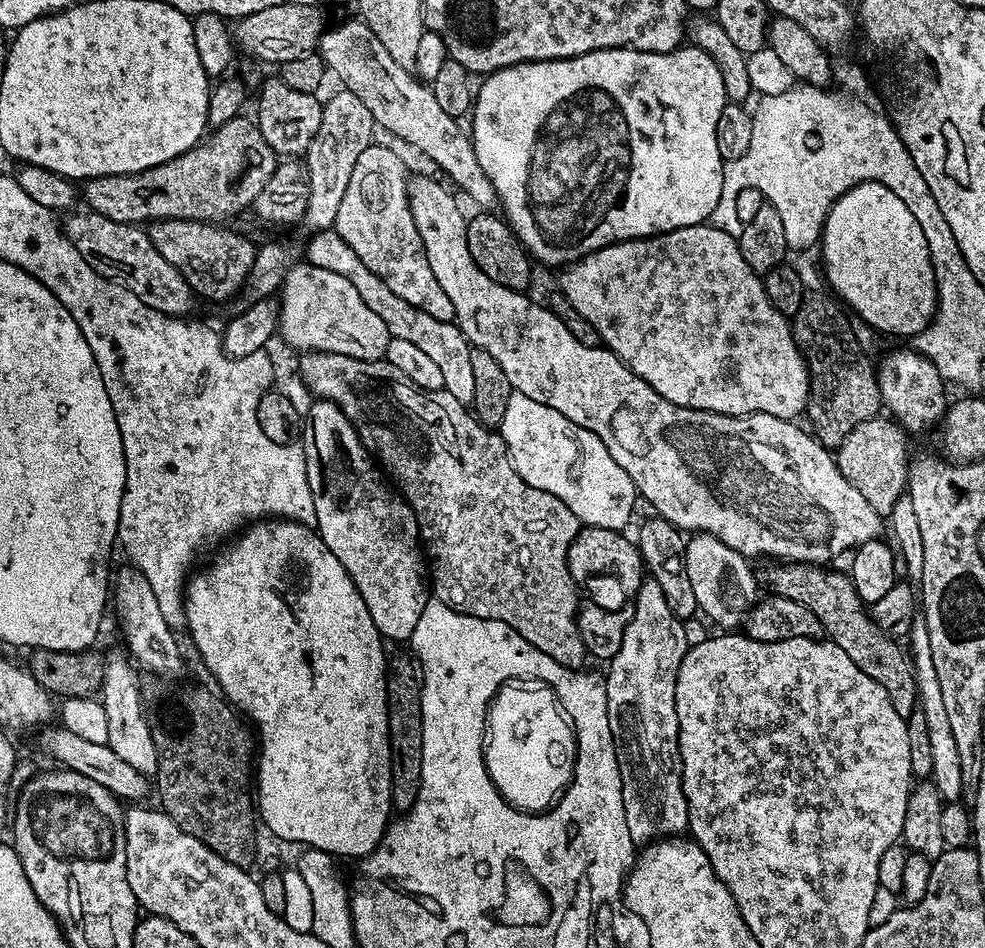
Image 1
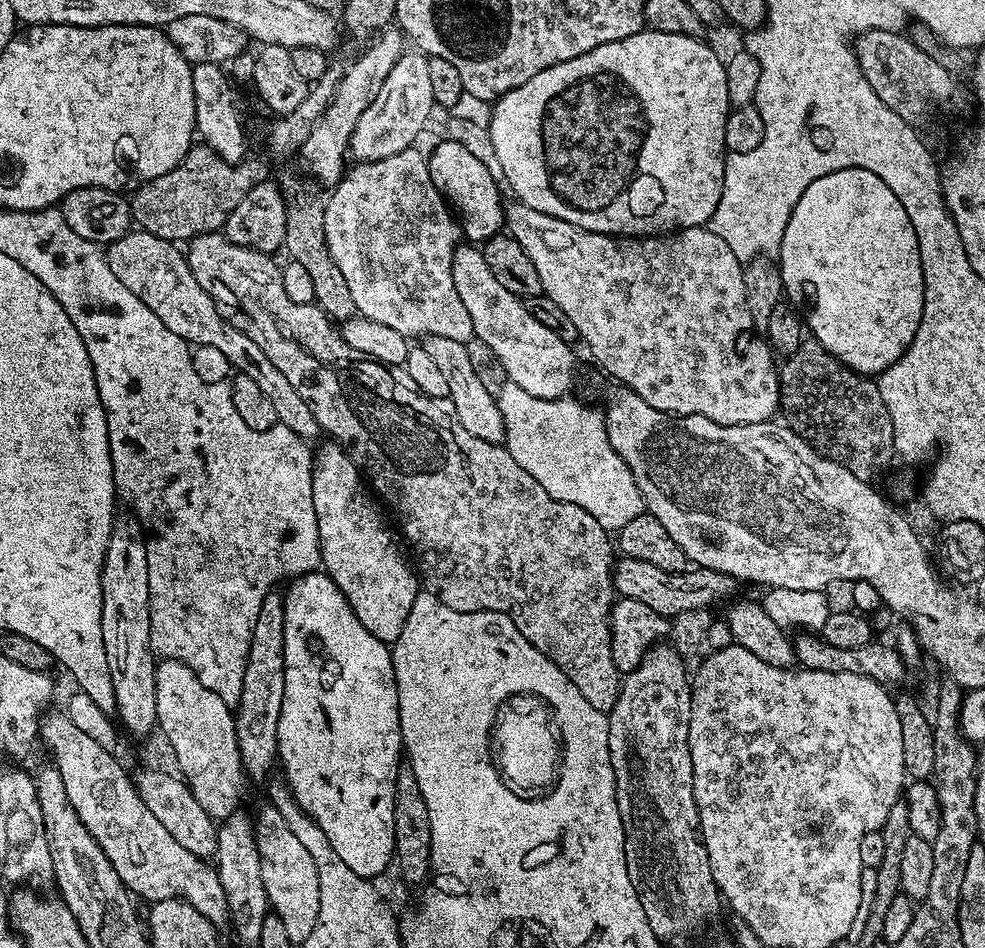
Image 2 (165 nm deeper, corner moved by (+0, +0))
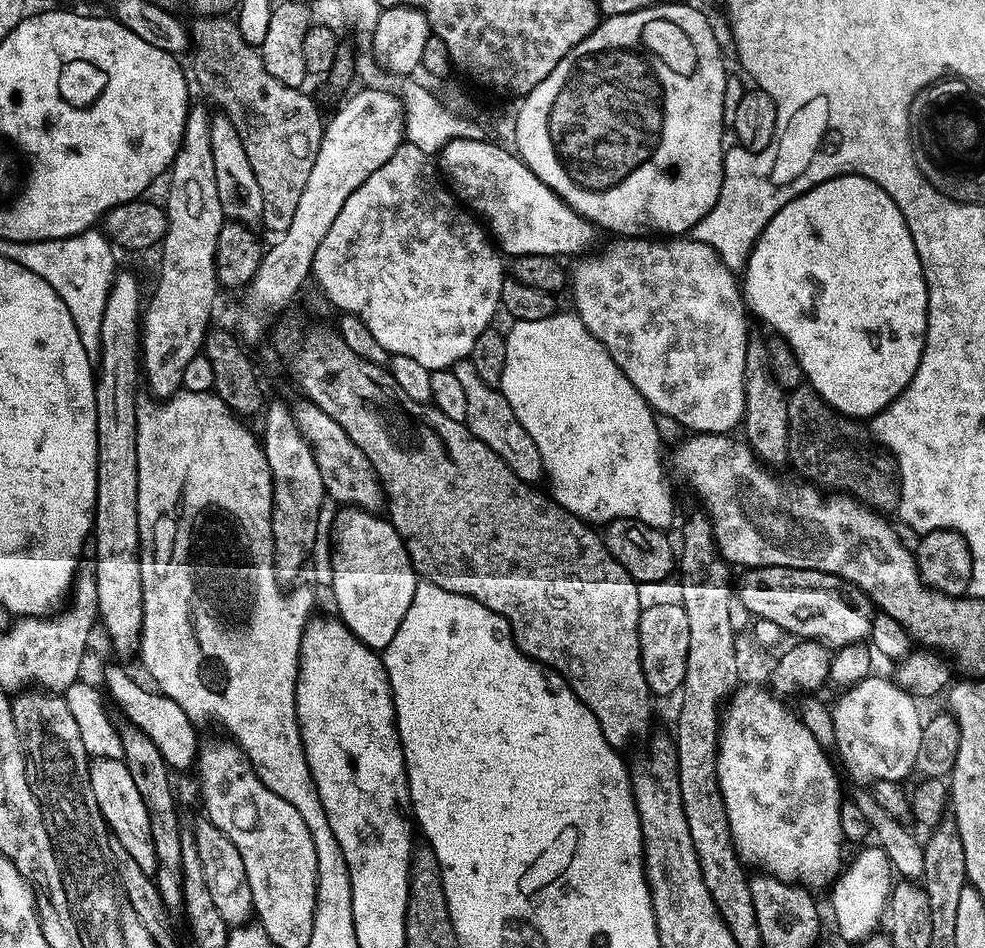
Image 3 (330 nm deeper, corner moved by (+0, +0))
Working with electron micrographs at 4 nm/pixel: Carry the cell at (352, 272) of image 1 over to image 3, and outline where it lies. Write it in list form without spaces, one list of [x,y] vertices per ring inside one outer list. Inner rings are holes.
[[[471,359],[459,360],[452,365],[450,371],[458,378],[458,383],[462,385],[462,391],[466,393],[466,421],[470,431],[475,434],[494,454],[498,454],[506,462],[518,478],[522,478],[527,484],[535,485],[536,479],[544,476],[542,458],[538,454],[538,446],[534,446],[534,438],[526,434],[526,430],[518,422],[510,402],[500,393],[499,387],[482,382],[482,377],[478,375],[478,370],[474,370]]]

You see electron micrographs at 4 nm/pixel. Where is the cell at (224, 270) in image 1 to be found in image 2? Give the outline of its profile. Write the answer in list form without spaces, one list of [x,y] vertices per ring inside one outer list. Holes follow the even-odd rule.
[[[214,231],[203,232],[201,236],[194,236],[187,241],[186,255],[194,278],[198,278],[198,286],[202,286],[202,290],[210,294],[210,298],[216,303],[218,314],[222,314],[226,322],[238,326],[238,330],[242,330],[246,338],[251,338],[253,342],[258,342],[258,346],[262,346],[262,354],[266,354],[266,358],[270,358],[270,362],[274,362],[274,366],[282,370],[282,375],[289,380],[290,386],[294,386],[294,390],[302,394],[302,398],[310,406],[321,429],[325,433],[329,432],[332,435],[329,437],[339,444],[344,449],[344,453],[356,463],[356,467],[366,477],[371,491],[385,505],[388,503],[396,511],[398,519],[404,520],[404,536],[412,543],[412,548],[416,551],[417,561],[415,560],[415,563],[418,565],[418,576],[423,587],[439,598],[443,604],[450,606],[450,610],[506,614],[512,619],[514,626],[518,626],[522,638],[526,638],[526,642],[534,645],[547,660],[554,662],[554,666],[558,666],[562,674],[566,674],[566,678],[570,678],[570,682],[574,682],[574,686],[582,690],[582,698],[586,698],[586,702],[590,702],[594,710],[602,710],[606,714],[611,712],[620,693],[622,674],[618,666],[614,666],[612,639],[608,625],[608,615],[611,614],[614,603],[612,586],[614,540],[613,537],[612,540],[608,537],[611,536],[609,529],[602,527],[598,518],[594,518],[594,514],[586,514],[582,506],[567,504],[546,494],[546,490],[542,490],[542,486],[538,486],[538,482],[534,482],[534,478],[530,478],[530,474],[526,474],[526,470],[522,470],[522,466],[514,462],[514,458],[508,453],[504,444],[491,444],[482,438],[474,438],[474,434],[470,434],[470,430],[466,430],[466,426],[462,426],[462,422],[456,417],[451,403],[421,392],[416,387],[414,378],[410,378],[407,367],[398,364],[379,364],[374,357],[362,354],[362,350],[354,350],[354,346],[346,343],[341,329],[320,309],[319,304],[294,302],[286,294],[281,265],[276,265],[272,261],[275,259],[269,253],[238,246],[230,242],[227,236]]]

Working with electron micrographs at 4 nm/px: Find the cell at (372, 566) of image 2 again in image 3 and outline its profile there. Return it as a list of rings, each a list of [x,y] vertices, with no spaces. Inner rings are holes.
[[[341,507],[331,521],[330,530],[335,611],[366,647],[383,650],[390,638],[398,634],[398,626],[402,626],[402,618],[406,618],[406,610],[414,602],[418,577],[406,546],[391,520],[363,508]]]

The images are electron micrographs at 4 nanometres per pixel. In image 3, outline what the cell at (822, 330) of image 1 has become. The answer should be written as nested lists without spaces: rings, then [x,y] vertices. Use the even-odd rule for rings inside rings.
[[[810,386],[793,388],[788,397],[788,460],[800,472],[805,472],[813,485],[824,490],[835,490],[847,494],[867,504],[869,508],[881,513],[895,513],[900,507],[900,471],[887,451],[870,443],[867,431],[859,428],[857,421],[841,412],[834,411]]]

